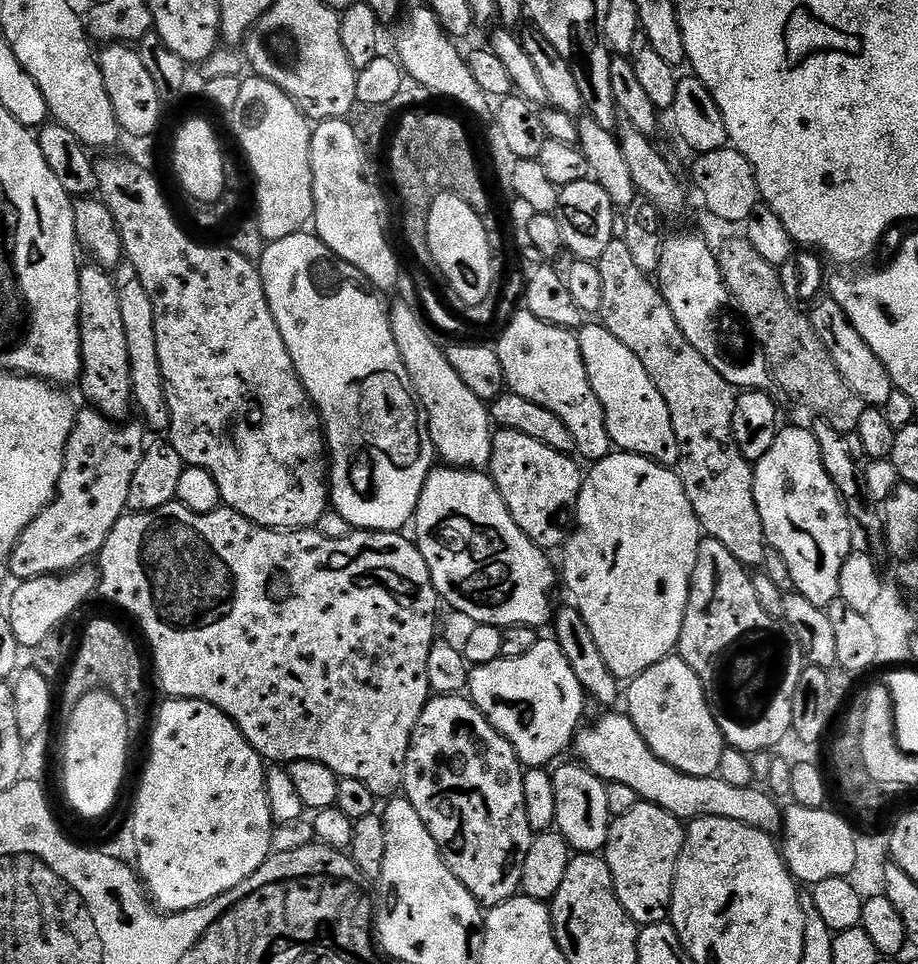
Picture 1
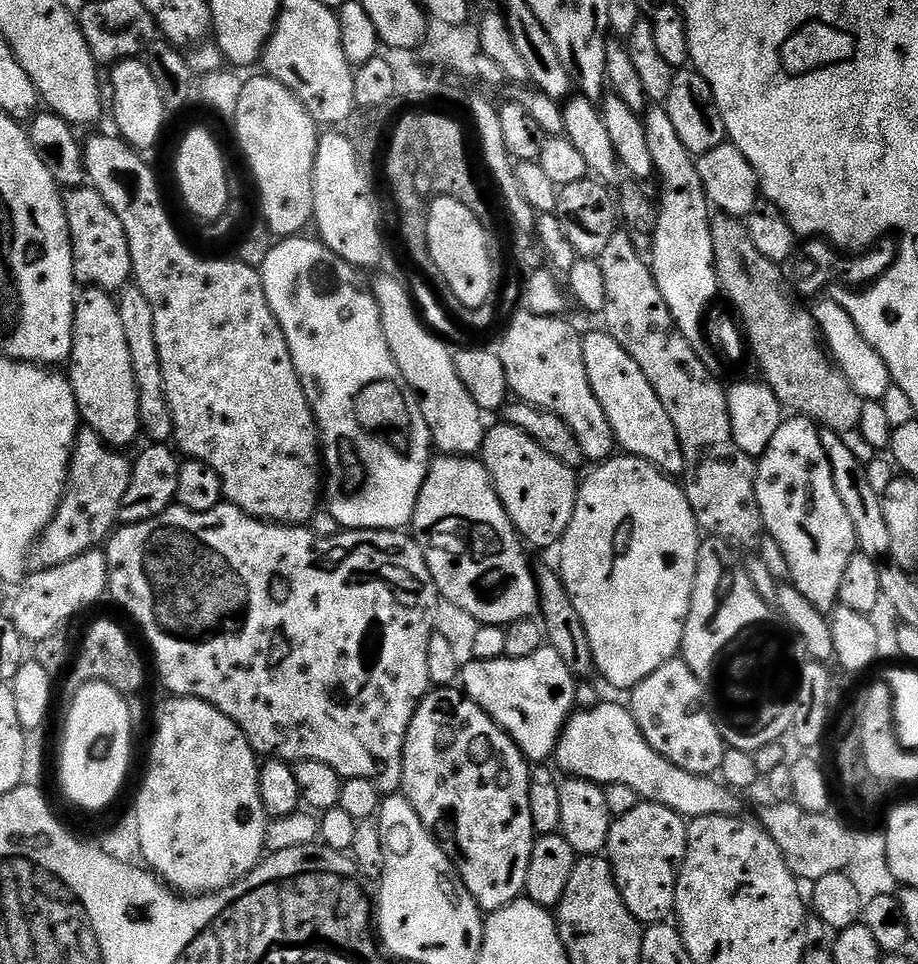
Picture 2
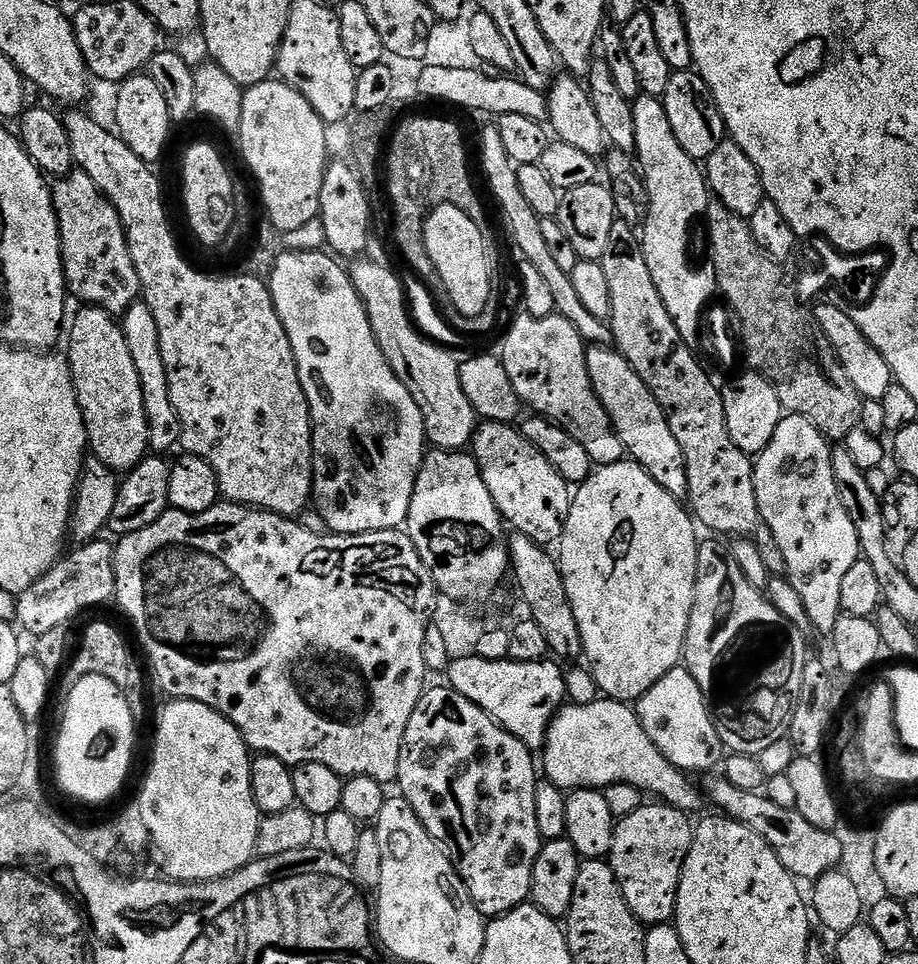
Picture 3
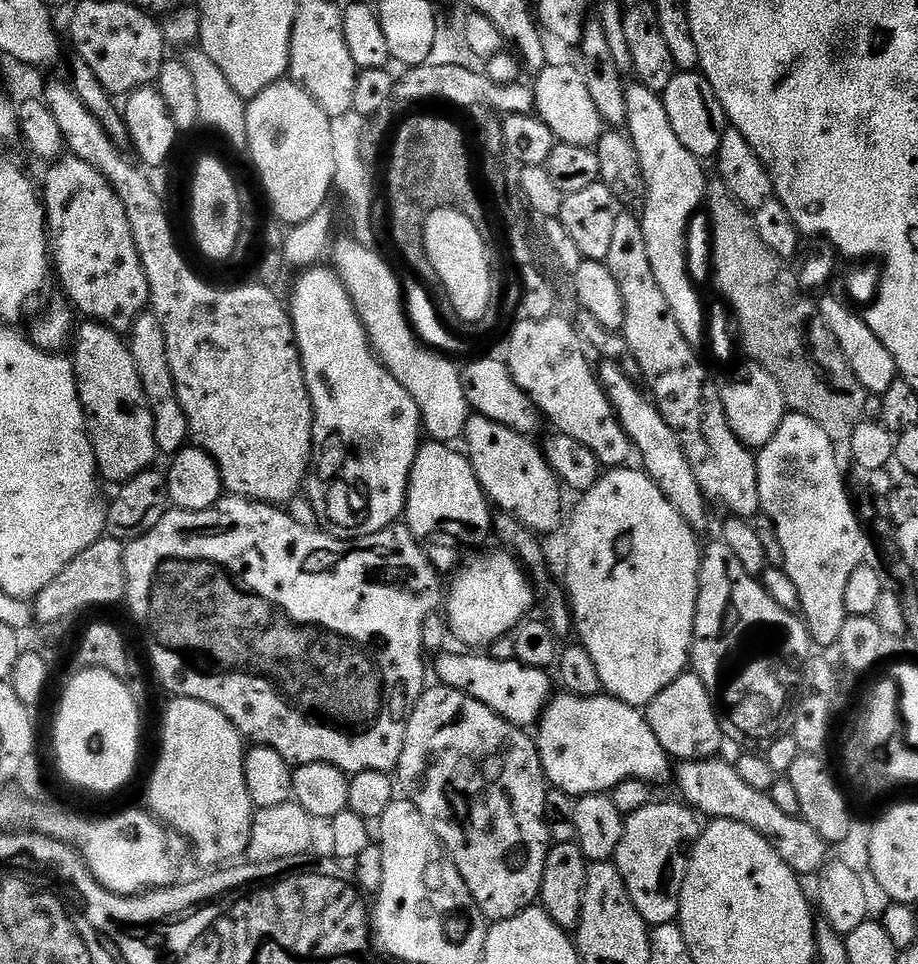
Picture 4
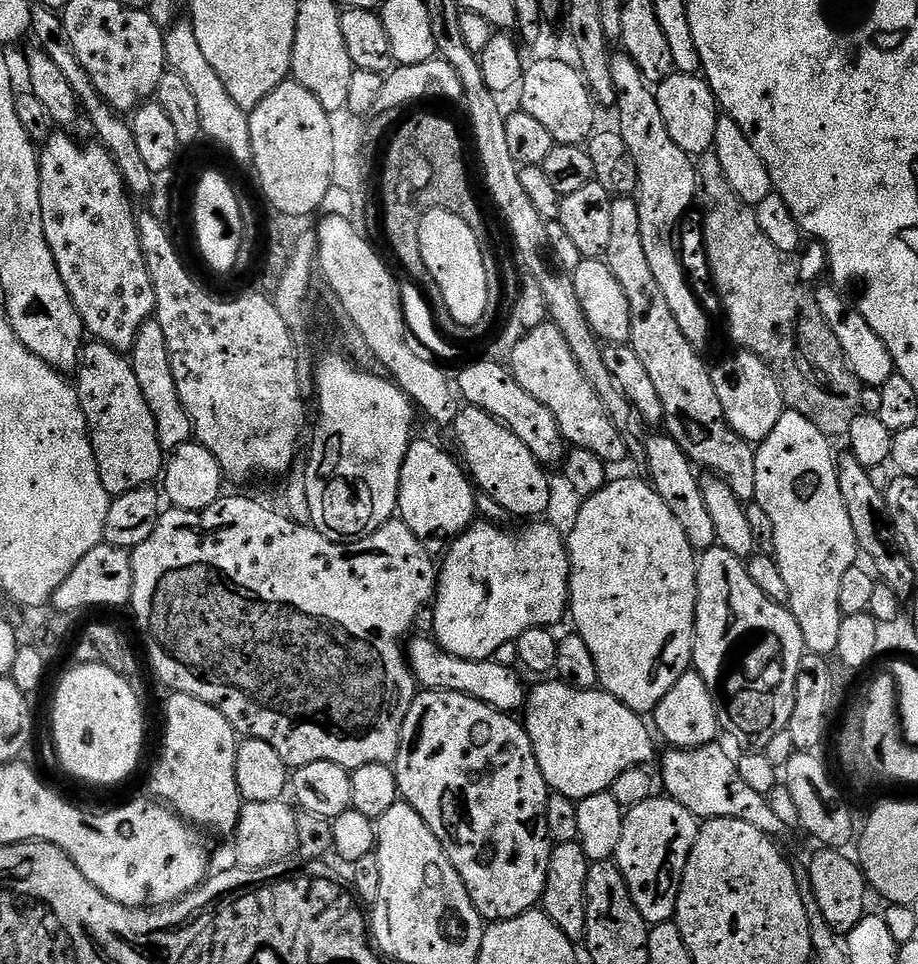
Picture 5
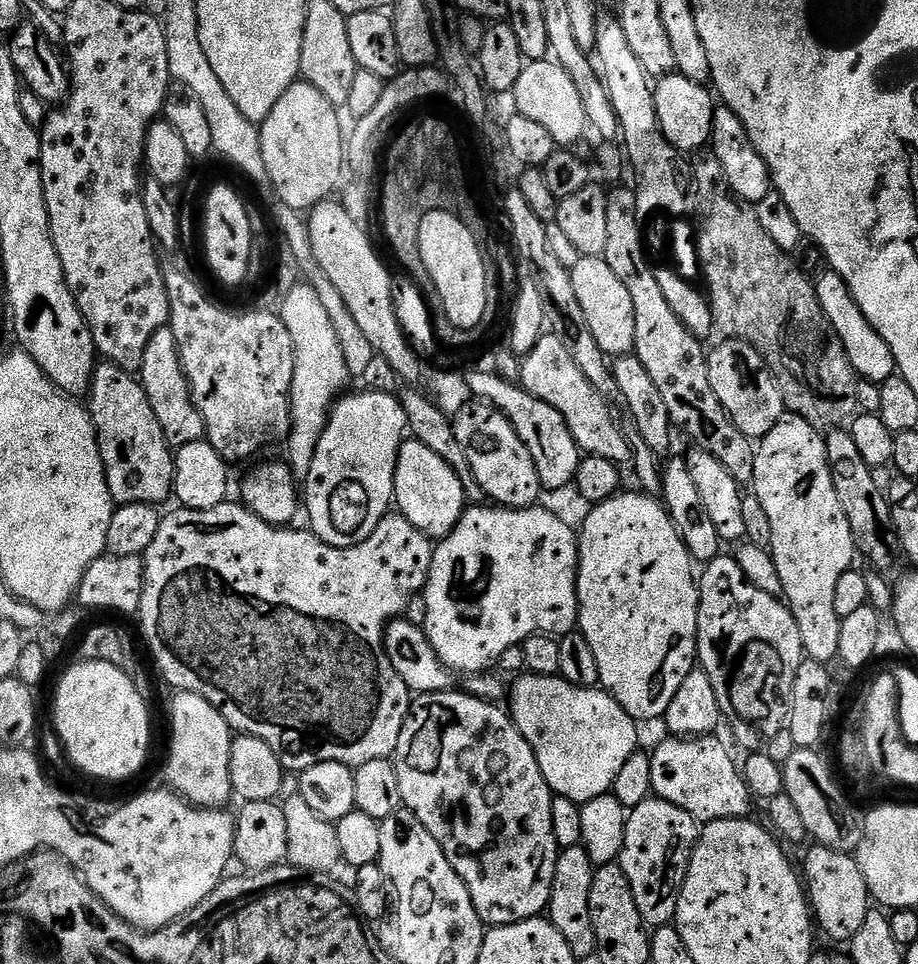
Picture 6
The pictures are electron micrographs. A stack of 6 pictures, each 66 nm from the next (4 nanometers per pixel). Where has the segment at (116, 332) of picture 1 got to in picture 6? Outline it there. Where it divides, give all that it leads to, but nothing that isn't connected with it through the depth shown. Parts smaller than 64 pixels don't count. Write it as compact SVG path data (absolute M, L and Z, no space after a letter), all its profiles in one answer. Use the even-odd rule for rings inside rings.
M97 363L86 407L92 415L113 501L117 505L160 506L167 496L169 499L173 495L174 452L168 447L162 426L158 426L158 417L150 410L150 398L146 398L139 379L117 364Z

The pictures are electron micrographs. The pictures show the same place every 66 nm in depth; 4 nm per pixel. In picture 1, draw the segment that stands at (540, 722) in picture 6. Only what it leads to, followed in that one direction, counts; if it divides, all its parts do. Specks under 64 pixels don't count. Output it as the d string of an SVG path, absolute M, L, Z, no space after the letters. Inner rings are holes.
M626 714L620 716L601 715L591 726L585 727L574 741L575 759L608 784L630 786L643 803L653 804L677 816L681 822L700 820L704 816L730 818L751 828L769 834L776 834L782 828L782 808L767 791L759 792L756 786L739 788L730 786L717 774L715 776L691 776L680 772L674 766L664 764L646 746L642 734ZM585 731L585 732L584 732Z

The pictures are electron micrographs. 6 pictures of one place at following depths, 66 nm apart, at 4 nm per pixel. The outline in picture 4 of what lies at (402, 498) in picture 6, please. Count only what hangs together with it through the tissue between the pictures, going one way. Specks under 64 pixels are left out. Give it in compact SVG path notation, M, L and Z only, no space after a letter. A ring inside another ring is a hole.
M444 442L421 443L410 470L408 497L404 503L403 519L406 527L421 545L431 549L432 564L441 574L451 573L461 563L462 555L456 548L479 549L484 546L479 544L486 543L493 535L494 512L490 501L467 455L463 451L455 452L452 448L455 447Z

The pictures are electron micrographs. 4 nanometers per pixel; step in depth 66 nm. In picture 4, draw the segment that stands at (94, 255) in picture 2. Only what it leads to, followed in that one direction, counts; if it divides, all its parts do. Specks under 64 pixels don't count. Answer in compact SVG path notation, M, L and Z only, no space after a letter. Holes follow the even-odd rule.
M65 154L51 165L52 168L48 172L48 177L44 180L44 188L42 184L42 203L44 206L44 218L48 229L48 242L50 245L50 256L54 261L54 276L60 279L60 284L64 287L64 292L68 295L67 303L71 305L77 313L80 312L89 321L104 324L110 330L121 334L131 333L134 322L139 318L150 304L150 286L146 282L146 270L142 270L142 262L138 258L138 250L134 246L134 234L130 230L130 218L126 218L126 210L124 204L118 198L118 194L110 186L110 182L98 170L94 170L94 166L90 166L86 162L82 162L82 158L71 154Z

